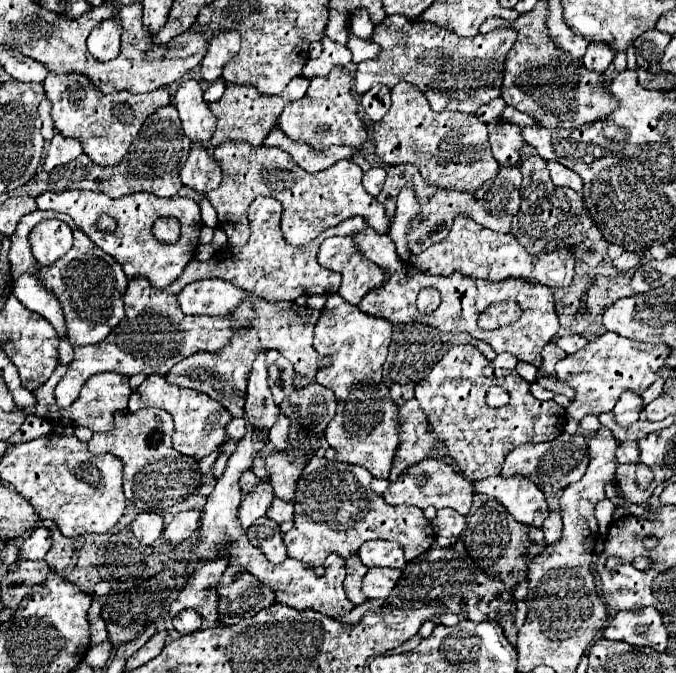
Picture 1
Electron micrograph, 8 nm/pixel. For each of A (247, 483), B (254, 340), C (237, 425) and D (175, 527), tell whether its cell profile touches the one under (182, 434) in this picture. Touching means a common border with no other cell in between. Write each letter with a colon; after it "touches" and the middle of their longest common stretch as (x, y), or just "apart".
A: apart
B: touches (202, 393)
C: touches (225, 429)
D: apart

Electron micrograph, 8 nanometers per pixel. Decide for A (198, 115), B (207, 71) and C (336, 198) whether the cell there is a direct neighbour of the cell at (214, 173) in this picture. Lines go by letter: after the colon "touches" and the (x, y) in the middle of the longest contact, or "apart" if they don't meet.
A: touches (201, 147)
B: apart
C: touches (221, 172)

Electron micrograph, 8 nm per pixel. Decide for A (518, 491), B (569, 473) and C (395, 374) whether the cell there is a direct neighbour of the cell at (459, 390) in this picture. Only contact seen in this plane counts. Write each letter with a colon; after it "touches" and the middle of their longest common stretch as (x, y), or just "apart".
A: touches (486, 477)
B: touches (526, 443)
C: touches (444, 355)

